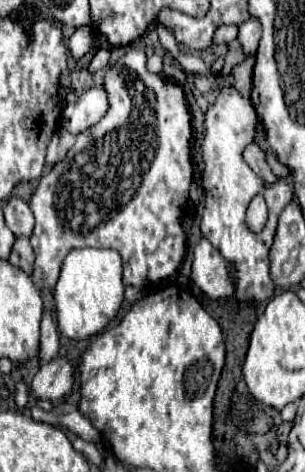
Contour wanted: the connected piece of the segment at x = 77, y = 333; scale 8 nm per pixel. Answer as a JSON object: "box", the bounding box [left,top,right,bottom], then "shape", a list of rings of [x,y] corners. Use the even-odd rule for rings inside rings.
{"box":[53,247,123,341],"shape":[[[97,247],[73,249],[63,261],[61,277],[53,291],[61,335],[81,341],[103,331],[121,309],[123,287],[123,259],[119,251]]]}

